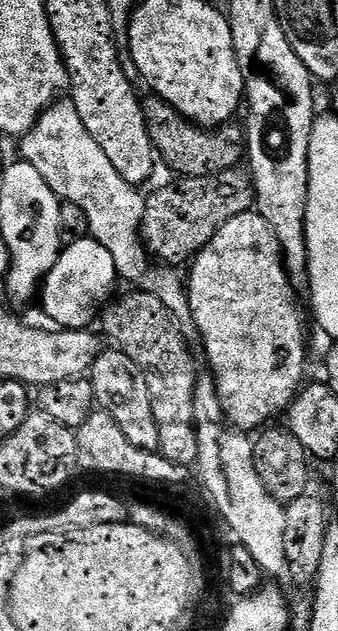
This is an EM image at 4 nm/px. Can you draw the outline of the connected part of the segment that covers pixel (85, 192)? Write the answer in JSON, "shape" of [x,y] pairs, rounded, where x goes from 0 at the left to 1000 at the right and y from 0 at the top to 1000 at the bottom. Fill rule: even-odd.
{"shape":[[[210,160],[160,162],[109,187],[109,197],[59,222],[62,246],[71,257],[115,268],[115,281],[151,293],[172,315],[195,323],[219,322],[251,339],[263,352],[260,371],[305,387],[337,409],[349,437],[393,448],[396,456],[444,461],[482,483],[524,512],[536,529],[550,534],[583,531],[583,517],[559,488],[550,450],[521,436],[521,428],[450,423],[444,406],[423,390],[411,371],[417,345],[429,336],[429,315],[420,304],[364,287],[358,276],[328,261],[328,254],[305,236],[257,211],[222,166]],[[204,320],[204,322],[201,322]],[[488,428],[488,429],[473,429]]]}

